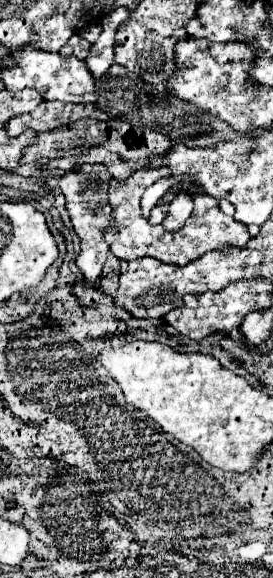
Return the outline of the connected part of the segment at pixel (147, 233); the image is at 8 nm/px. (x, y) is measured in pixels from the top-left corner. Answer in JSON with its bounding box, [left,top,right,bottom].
[104,167,250,265]

